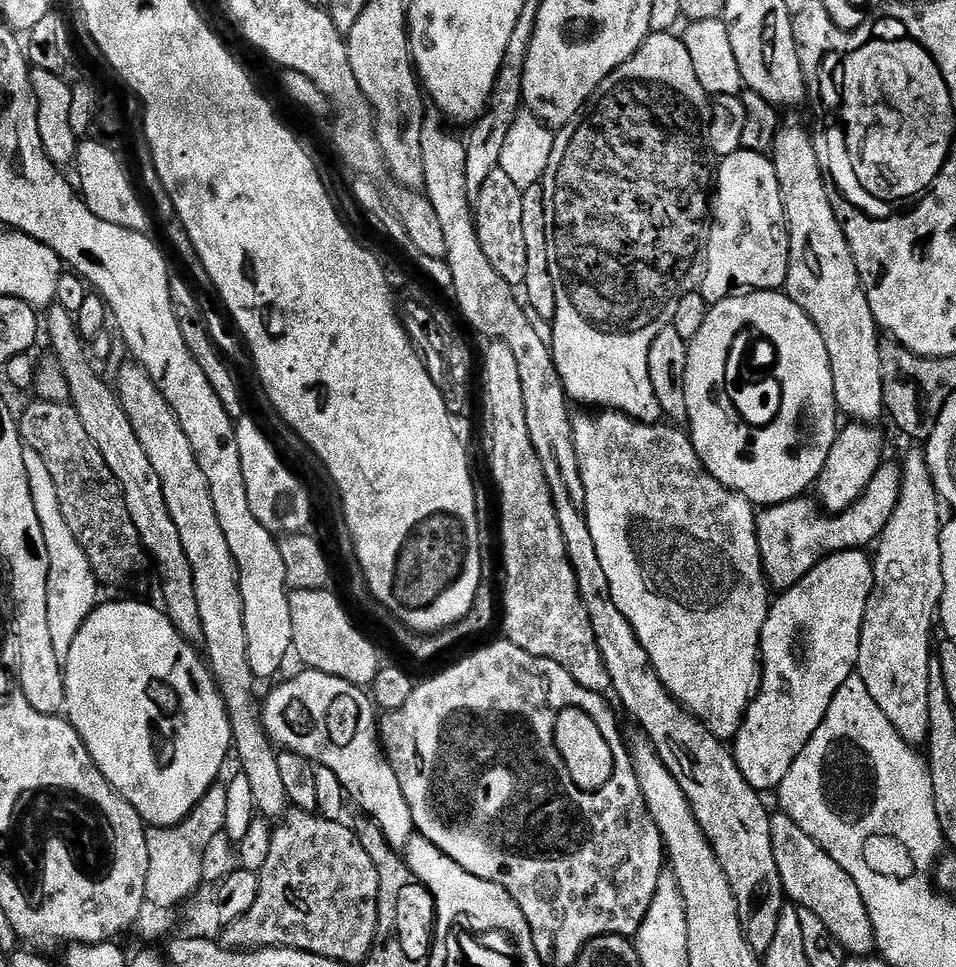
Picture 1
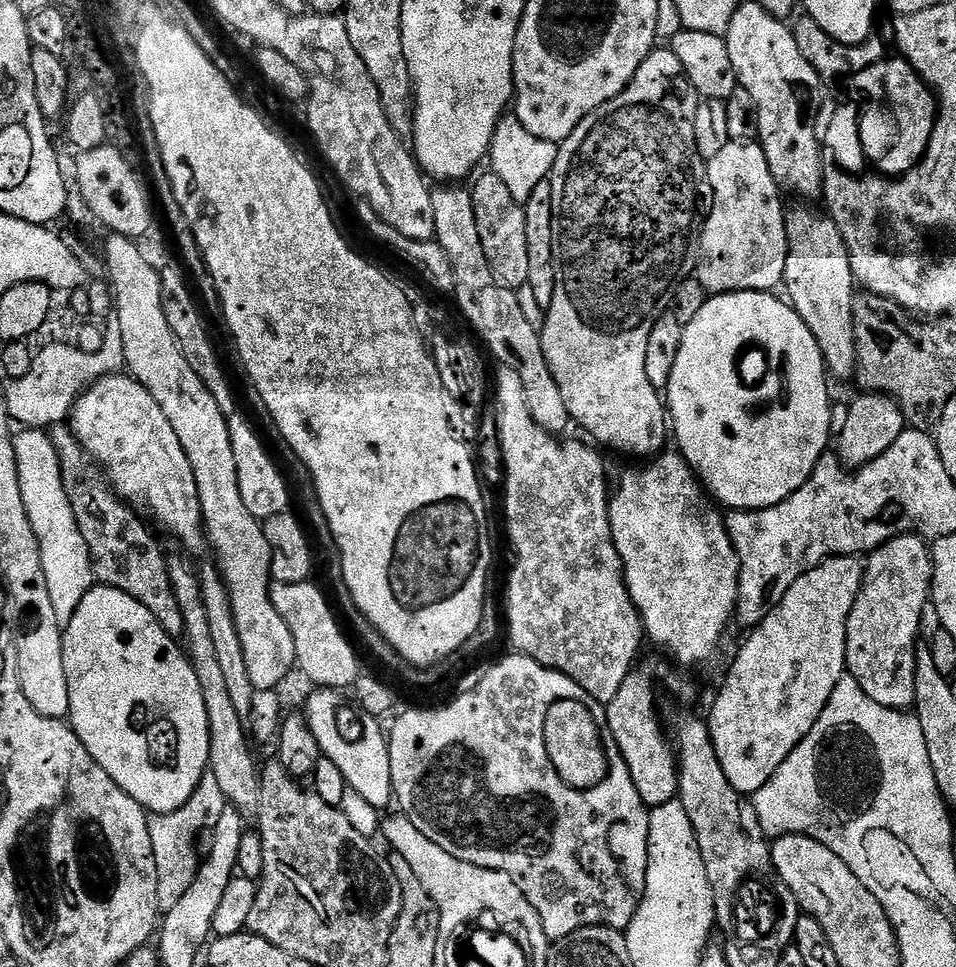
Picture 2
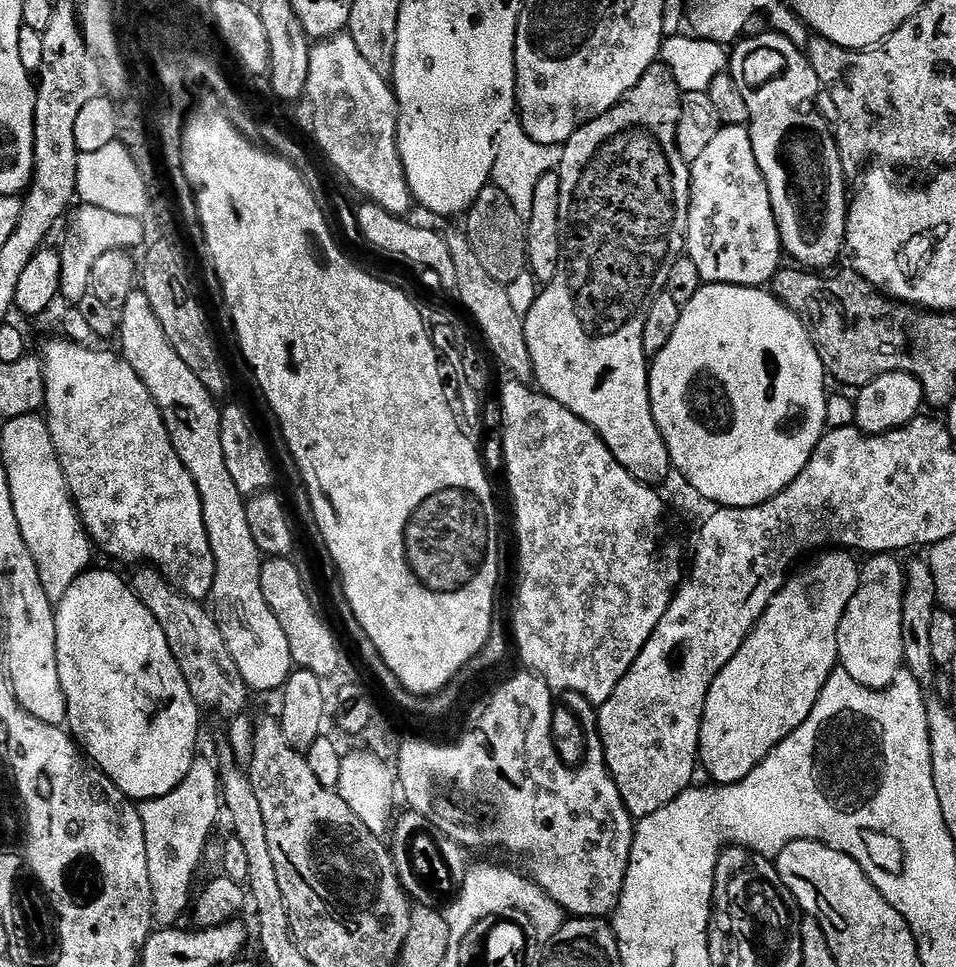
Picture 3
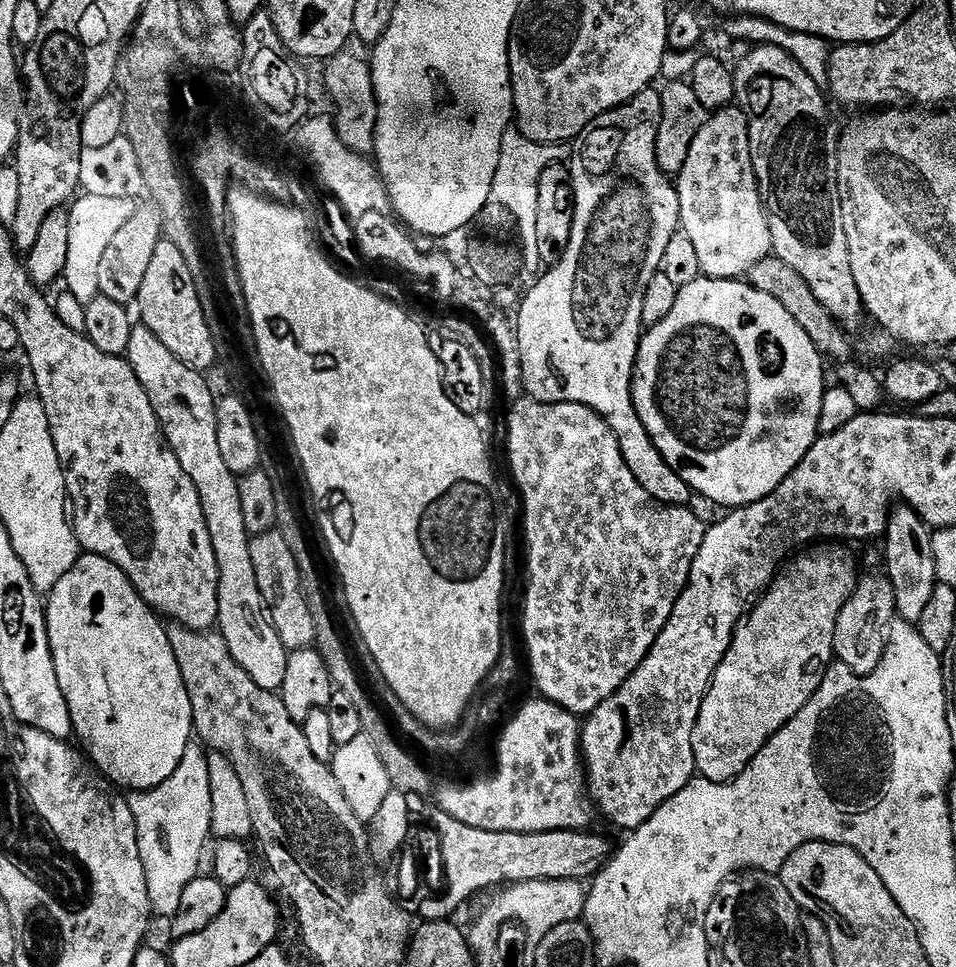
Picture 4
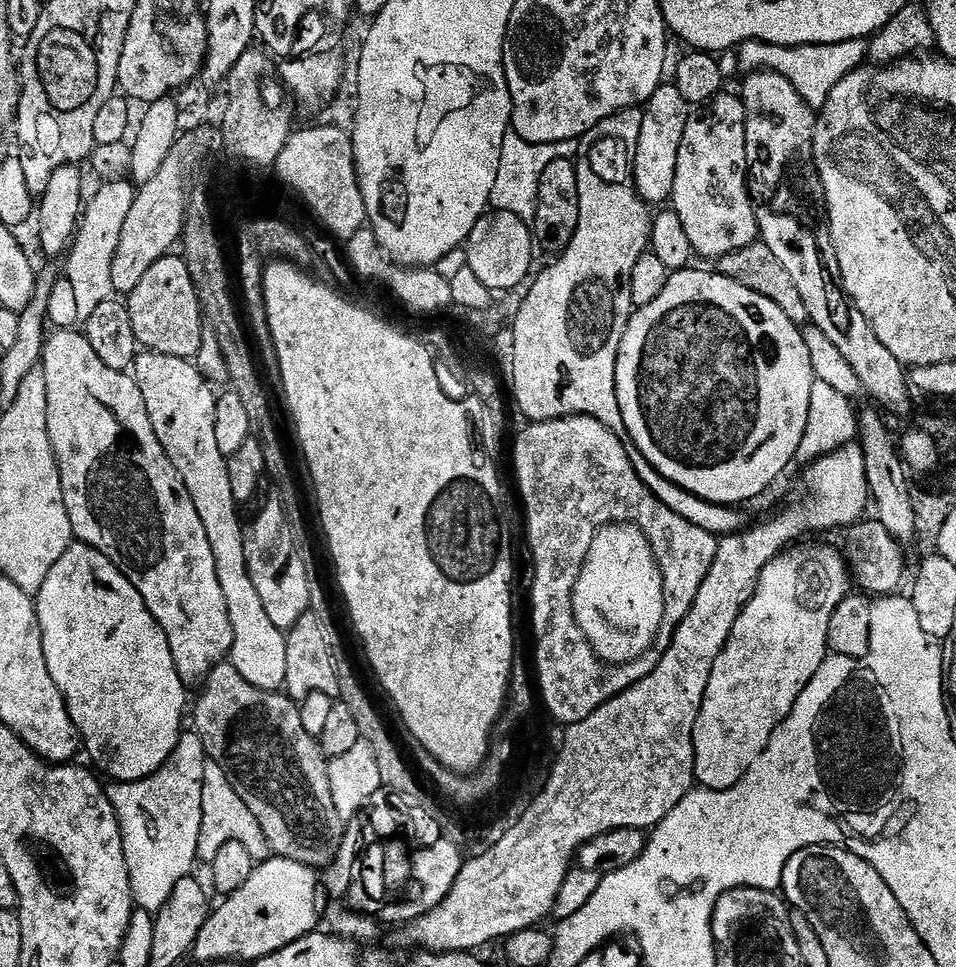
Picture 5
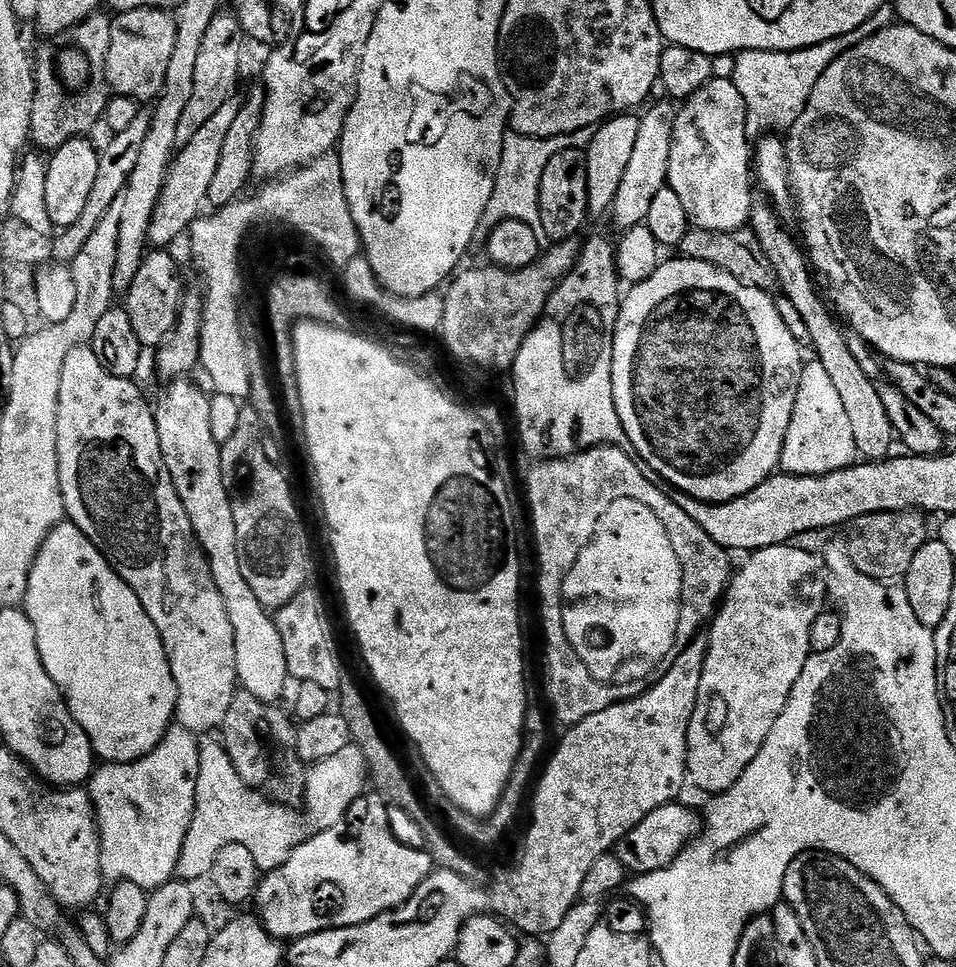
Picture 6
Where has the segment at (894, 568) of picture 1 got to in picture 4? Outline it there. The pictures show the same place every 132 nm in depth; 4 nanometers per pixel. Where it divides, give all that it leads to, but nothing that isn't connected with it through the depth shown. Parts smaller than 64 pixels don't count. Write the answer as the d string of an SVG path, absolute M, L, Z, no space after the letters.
M861 575L846 606L842 606L842 614L838 614L838 626L834 630L835 659L845 664L855 676L869 676L882 662L888 641L888 627L895 619L894 586L888 581L887 575Z

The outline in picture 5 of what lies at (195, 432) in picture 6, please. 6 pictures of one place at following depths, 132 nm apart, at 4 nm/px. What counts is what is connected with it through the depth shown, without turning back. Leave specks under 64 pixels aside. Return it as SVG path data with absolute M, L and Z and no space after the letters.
M147 350L137 355L134 379L142 390L142 398L146 398L150 426L154 426L154 434L158 434L158 442L162 442L186 490L190 490L198 518L202 518L202 526L206 526L206 538L210 538L210 550L214 550L218 583L222 585L222 595L226 597L226 610L234 630L230 663L242 678L246 678L246 682L250 682L250 686L280 692L286 682L286 636L282 629L270 622L262 607L262 598L258 598L258 589L250 578L250 570L246 570L245 525L240 524L241 509L230 491L227 459L222 450L218 450L214 435L217 393L192 360Z

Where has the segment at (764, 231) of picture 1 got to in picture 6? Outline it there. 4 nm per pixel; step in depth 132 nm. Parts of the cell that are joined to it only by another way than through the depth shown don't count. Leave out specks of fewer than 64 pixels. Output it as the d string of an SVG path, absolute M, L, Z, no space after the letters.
M714 78L677 107L667 187L682 198L691 227L738 232L751 221L754 152L748 143L746 102L731 79Z

